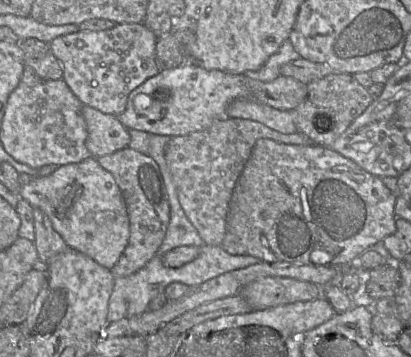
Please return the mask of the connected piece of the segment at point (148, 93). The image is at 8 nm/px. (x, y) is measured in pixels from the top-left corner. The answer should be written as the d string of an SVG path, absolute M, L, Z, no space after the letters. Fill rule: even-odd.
M192 63L167 70L147 79L128 96L125 111L117 116L127 129L135 129L158 135L183 136L209 128L225 117L228 105L236 99L251 99L278 110L294 110L307 96L307 84L292 77L279 76L273 81L263 82L244 74L232 74L220 70L207 70Z

